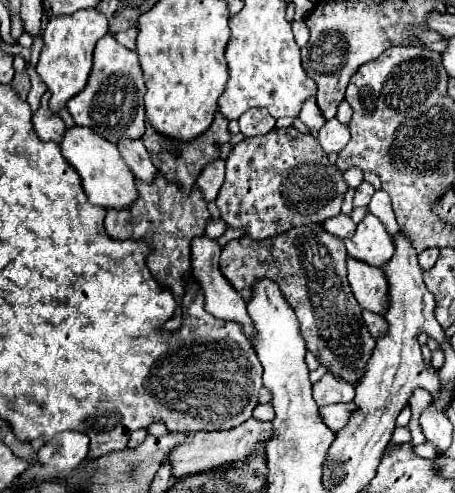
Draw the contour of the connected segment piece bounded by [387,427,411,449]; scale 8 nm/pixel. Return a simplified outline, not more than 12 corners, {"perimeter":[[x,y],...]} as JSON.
{"perimeter":[[396,427],[387,446],[411,441],[411,434],[407,427]]}

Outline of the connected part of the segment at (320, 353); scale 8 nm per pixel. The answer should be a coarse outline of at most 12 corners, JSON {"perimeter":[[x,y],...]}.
{"perimeter":[[320,224],[222,248],[244,300],[280,284],[306,348],[358,386],[376,344]]}

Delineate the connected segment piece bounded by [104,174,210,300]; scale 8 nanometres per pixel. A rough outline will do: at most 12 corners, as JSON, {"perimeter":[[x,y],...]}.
{"perimeter":[[164,176],[108,210],[110,238],[150,246],[146,266],[178,300],[190,242],[210,212],[202,192]]}

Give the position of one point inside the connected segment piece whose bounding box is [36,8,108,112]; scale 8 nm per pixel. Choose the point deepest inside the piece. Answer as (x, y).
(66, 58)

